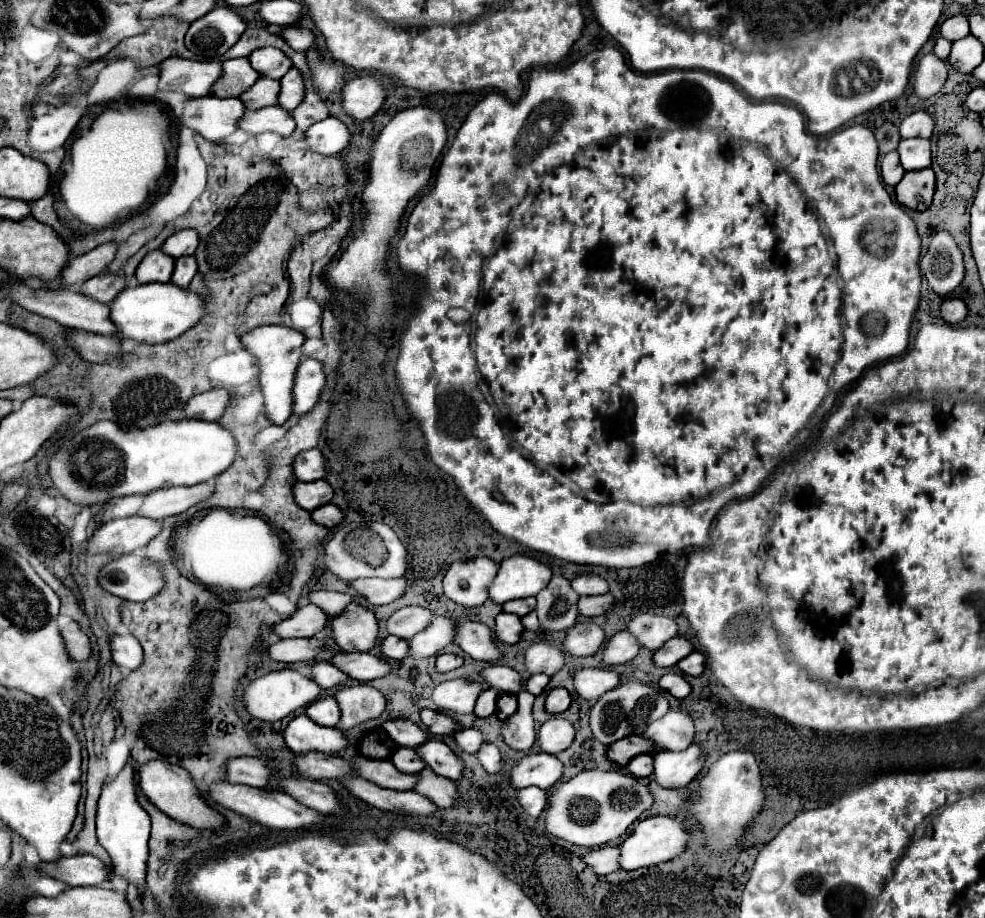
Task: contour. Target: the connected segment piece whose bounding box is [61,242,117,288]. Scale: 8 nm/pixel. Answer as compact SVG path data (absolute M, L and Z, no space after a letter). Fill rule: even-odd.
M109 242L109 244L101 244L99 248L71 258L65 268L61 270L61 282L65 288L71 288L75 284L83 284L85 280L101 274L105 270L105 266L115 258L117 252L117 244Z

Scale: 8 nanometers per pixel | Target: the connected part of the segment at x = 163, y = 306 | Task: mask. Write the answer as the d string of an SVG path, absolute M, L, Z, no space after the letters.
M171 282L167 284L137 284L123 288L111 302L111 322L117 326L115 338L119 342L133 340L139 344L159 344L181 336L193 328L205 314L205 300L189 290L183 290Z

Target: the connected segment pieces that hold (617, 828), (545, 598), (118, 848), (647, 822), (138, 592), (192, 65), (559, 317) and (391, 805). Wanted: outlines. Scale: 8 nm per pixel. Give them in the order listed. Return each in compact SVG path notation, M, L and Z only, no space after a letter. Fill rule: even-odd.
M583 770L567 782L557 782L545 810L547 832L577 846L597 848L613 842L625 834L625 830L651 808L653 798L637 778L623 772Z
M553 576L545 590L537 594L537 608L541 628L545 632L567 630L577 620L577 600L579 594L571 588L569 580Z
M125 766L119 776L103 786L99 798L99 812L97 812L97 838L99 844L109 852L113 862L113 874L133 886L139 894L145 890L145 874L147 874L147 840L151 832L151 820L147 812L139 806L133 788L133 768Z
M653 816L641 820L631 836L625 838L625 842L619 846L621 850L621 868L623 870L637 870L651 864L667 862L675 856L679 856L689 842L689 834L685 834L685 824L679 820L673 820L669 816Z
M131 552L117 560L109 560L99 572L99 584L103 590L123 600L145 602L159 594L163 588L163 576L159 566L143 552Z
M171 56L159 64L159 90L183 92L189 98L207 96L211 86L221 76L217 60L187 60Z
M603 48L603 50L597 50L597 52L591 52L591 54L587 54L587 56L585 56L585 58L581 58L581 60L577 60L577 62L575 62L575 64L571 64L571 66L567 66L567 68L565 68L565 70L563 70L563 68L553 68L553 70L547 70L547 68L535 68L535 70L533 70L533 72L531 72L531 80L529 80L529 86L527 86L527 92L525 92L525 96L521 96L521 100L519 100L519 102L515 102L515 104L511 104L511 102L509 102L509 100L505 100L505 96L501 96L501 94L489 94L489 96L487 96L487 98L485 98L485 100L481 100L481 102L479 102L479 104L477 104L477 106L475 106L475 108L473 108L473 110L471 110L471 112L469 112L469 116L467 116L467 120L465 120L465 122L463 122L463 126L461 126L461 128L459 128L459 132L457 132L457 136L455 136L455 142L453 142L453 146L451 146L451 148L449 148L449 150L447 150L447 154L445 154L445 156L443 156L443 162L441 162L441 166L439 166L439 172L437 172L437 180L435 180L435 184L433 184L433 186L431 186L431 188L429 188L429 192L427 192L427 194L425 194L425 196L423 196L423 198L421 198L421 200L419 200L419 202L417 202L417 206L415 206L415 210L413 210L413 212L411 212L411 216L409 216L409 224L407 224L407 230L405 230L405 236L403 236L403 238L401 238L401 242L399 242L399 246L397 246L397 256L399 256L399 266L401 266L401 270L405 270L405 272L409 272L409 274L413 274L413 276L417 276L417 280L419 280L419 284L421 284L421 292L419 292L419 296L417 296L417 312L415 312L415 314L413 314L413 316L411 316L411 318L409 318L409 320L407 320L407 330L405 330L405 332L403 332L403 336L401 336L401 340L399 340L399 358L397 358L397 364L395 364L395 372L397 372L397 382L399 382L399 388L401 388L401 394L403 394L403 398L405 398L405 402L407 402L407 408L409 408L409 412L411 412L411 414L413 414L413 418L417 418L417 420L419 420L419 422L421 422L421 430L423 430L423 434L425 434L425 440L427 440L427 450L429 450L429 454L431 454L431 460L433 460L433 462L435 462L435 464L437 464L437 466L439 466L439 468L441 468L441 470L445 470L445 472L447 472L447 474L451 474L451 476L453 476L453 480L455 480L455 484L457 484L457 486L459 486L459 488L461 488L461 490L463 490L463 494L465 494L465 496L467 496L467 500L469 500L469 502L471 502L471 504L473 504L473 506L475 506L475 508L477 508L477 510L479 510L479 512L481 512L481 514L483 514L483 516L485 516L485 518L487 518L487 520L489 520L489 524L491 524L491 526L493 526L493 528L495 528L495 530L497 530L497 532L501 532L501 534L503 534L503 536L507 536L507 538L513 538L513 540L519 540L519 542L521 542L521 544L525 544L525 546L529 546L529 548L531 548L531 550L539 550L539 552L545 552L545 554L551 554L551 556L555 556L555 558L561 558L561 560L567 560L567 562L575 562L575 564L593 564L593 566L605 566L605 568L637 568L637 566L643 566L643 564L649 564L649 562L653 562L653 560L655 560L655 558L657 558L657 554L673 554L673 552L677 552L677 550L681 550L681 548L687 548L687 546L707 546L707 544L709 544L709 542L711 542L711 540L709 540L709 528L711 528L711 522L713 522L713 518L715 518L715 514L717 514L717 512L719 512L719 510L721 510L721 508L723 508L723 506L725 506L725 504L727 504L727 502L729 502L729 500L733 500L733 498L737 498L737 496L745 496L745 494L747 494L747 496L749 496L749 494L753 494L753 492L755 492L755 490L757 490L757 488L759 488L759 486L761 486L761 484L763 484L763 482L765 482L765 480L767 480L767 479L769 479L769 478L770 478L770 476L771 476L771 475L772 475L772 473L773 473L773 471L774 471L774 470L775 470L775 468L776 468L776 467L777 467L777 466L778 466L778 465L779 465L779 464L781 464L781 463L782 463L782 462L783 462L783 461L784 461L784 460L785 460L785 459L786 459L786 458L787 458L787 457L788 457L788 456L789 456L789 454L791 454L791 453L792 453L792 452L793 452L793 451L794 451L794 450L795 450L795 449L796 449L796 448L797 448L797 447L798 447L798 446L800 446L800 445L801 445L801 444L803 444L803 443L804 443L804 442L805 442L805 440L806 440L806 439L807 439L807 438L808 438L808 436L809 436L809 431L807 431L807 429L802 429L802 428L805 428L805 426L807 426L807 424L809 424L809 418L811 418L811 414L813 414L813 412L815 412L815 410L817 410L817 406L819 406L819 404L821 404L821 400L823 400L823 398L825 398L825 394L827 394L827 380L829 380L829 376L831 376L831 372L833 372L833 366L835 366L835 362L837 362L837 360L839 360L839 374L843 374L843 382L851 382L851 378L859 378L859 376L861 376L861 374L863 374L863 372L865 372L865 370L867 370L867 368L869 368L869 366L873 366L873 364L875 364L875 362L881 362L881 360L887 360L887 358L889 358L889 356L899 356L899 354L903 354L903 352L905 352L905 348L907 348L907 344L909 344L909 326L911 326L911 320L913 320L913 314L915 314L915 310L917 310L917 306L919 306L919 292L921 292L921 270L919 270L919 258L921 258L921 240L919 240L919 234L917 234L917 230L915 230L915 222L913 222L913 220L911 220L911 216L909 216L909 214L907 214L907 212L905 212L905 208L903 208L903 206L901 206L901 204L899 204L899 202L893 202L893 200L891 200L891 196L889 196L889 192L887 192L887 190L885 190L885 186L883 186L883 182L881 182L881 176L879 176L879 170L877 170L877 140L875 140L875 136L873 136L873 132L871 132L871 130L869 130L869 128L865 128L865 126L861 126L861 124L855 124L855 126L847 126L847 128L843 128L843 130L839 130L839 132L835 132L835 134L829 134L829 136L813 136L813 134L809 134L809 132L807 132L807 128L805 128L805 126L803 126L803 114L801 114L801 112L799 112L799 110L797 110L797 108L795 108L795 106L794 106L794 105L791 105L791 104L785 104L785 103L782 103L782 102L777 102L777 101L774 101L774 100L770 100L770 101L769 101L769 100L764 100L764 101L762 101L762 102L759 102L759 101L757 101L757 100L754 100L754 102L753 102L753 100L751 100L751 98L745 98L745 94L739 94L739 90L737 90L737 88L735 88L735 86L733 86L733 82L729 82L729 80L725 80L725 78L719 78L719 76L717 76L717 74L711 74L711 72L703 72L703 70L669 70L669 72L659 72L659 74L645 74L645 76L643 76L643 74L639 74L639 72L637 72L637 70L633 70L633 68L631 68L631 66L627 66L627 62L625 62L625 56L623 56L623 54L621 54L621 52L619 52L619 50L615 50L615 48ZM543 174L547 174L547 176L545 176L545 178L543 178L543 182L541 182L541 184L539 184L539 188L535 188L535 190L533 190L533 192L529 192L529 194L527 194L527 190L529 190L529 182L531 182L531 180L533 180L533 178L539 178L539 176L543 176ZM801 182L810 182L810 183L809 183L809 186L810 186L810 187L812 187L812 190L811 190L811 191L807 191L807 190L805 190L805 189L804 189L804 188L802 188L802 186L801 186ZM827 228L829 228L829 234L831 234L831 238L833 238L833 242L832 242L832 243L833 243L833 244L835 244L835 252L836 252L836 254L837 254L837 270L839 270L839 274L841 274L841 278L843 278L843 282L845 282L845 284L843 284L843 316L841 316L841 290L839 290L839 286L837 286L837 272L835 272L835 268L833 268L833 262L831 262L831 258L829 258L829 252L827 252L827 242L825 242L825 238L823 238L823 235L825 235L825 236L826 236L826 237L827 237L827 238L830 238L830 237L829 237L829 236L828 236L828 232L827 232ZM481 266L483 266L483 288L485 288L485 292L487 292L487 296L489 296L489 300L487 300L487 302L485 302L485 306L483 306L483 308L481 308L481 310L479 310L479 312L478 312L478 313L477 313L477 316L476 316L476 328L475 328L475 329L473 329L473 334L472 334L472 337L471 337L471 324L469 324L469 322L461 322L461 324L455 324L455 322L453 322L453 320L449 320L449 318L447 318L447 312L449 312L449 310L451 310L451 308L465 308L465 310L469 310L469 312L473 312L473 310L475 310L475 308L473 308L473 306L475 306L475 304L477 304L477 296L479 296L479 284L481 284ZM477 368L478 368L478 371L479 371L479 372L481 372L481 374L483 374L483 376L485 376L485 380L487 380L487 382L489 382L489 388L491 388L491 394L493 394L493 398L495 398L495 402L497 402L497 406L499 406L499 412L498 412L498 411L497 411L497 410L495 410L495 408L493 408L493 406L489 406L489 404L487 404L487 400L485 400L485 396L483 396L483 392L481 392L481 388L479 388L479 372L477 372Z
M361 776L343 778L343 786L359 800L363 800L375 808L381 808L381 810L391 810L397 814L415 814L415 816L425 816L425 814L431 814L437 810L429 798L423 798L421 794L417 794L413 790L381 788Z

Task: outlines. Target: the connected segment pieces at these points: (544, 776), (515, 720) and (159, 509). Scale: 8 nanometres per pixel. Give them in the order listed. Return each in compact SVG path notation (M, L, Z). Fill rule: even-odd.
M547 752L525 754L509 772L509 782L513 788L537 786L549 790L563 776L563 764Z
M521 690L517 694L517 712L515 716L507 718L501 726L501 736L505 744L509 744L515 750L527 752L535 744L535 722L533 722L533 700L535 696L527 690Z
M209 482L197 486L175 486L167 490L155 490L145 494L143 506L137 514L153 520L163 520L167 516L181 514L187 508L203 502L205 498L211 496L211 490L213 486Z

